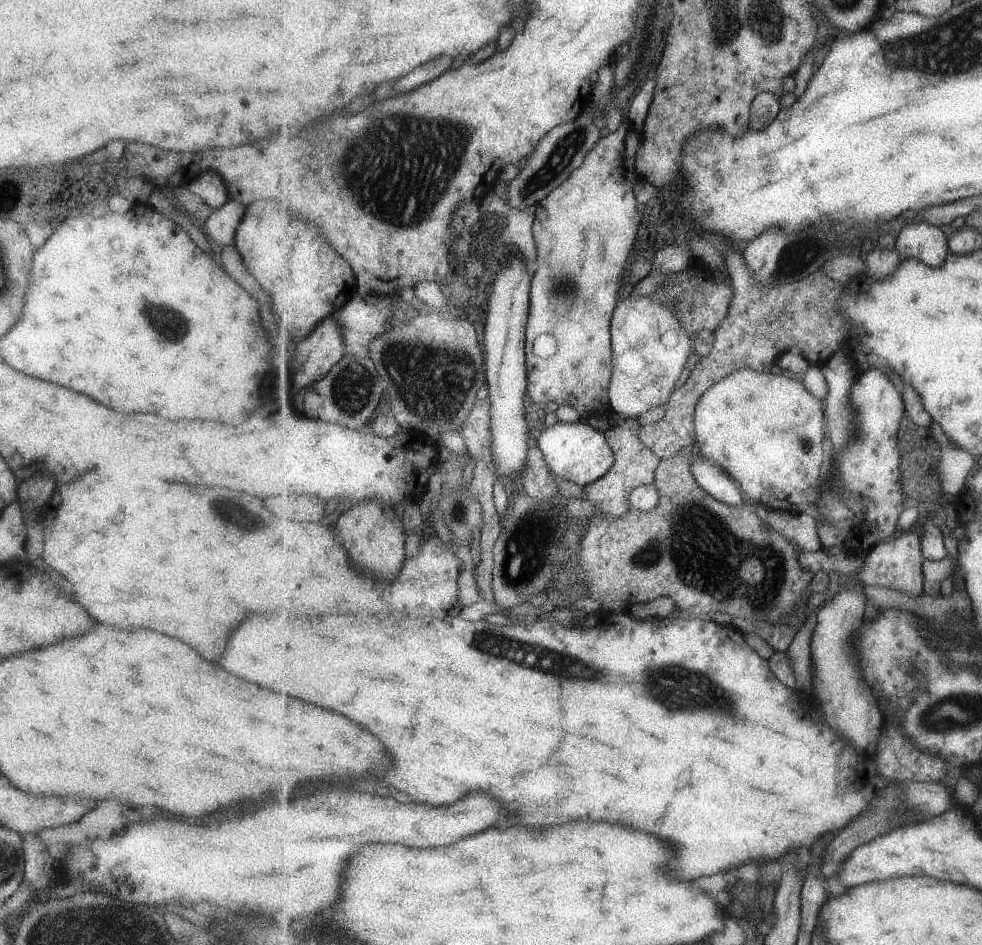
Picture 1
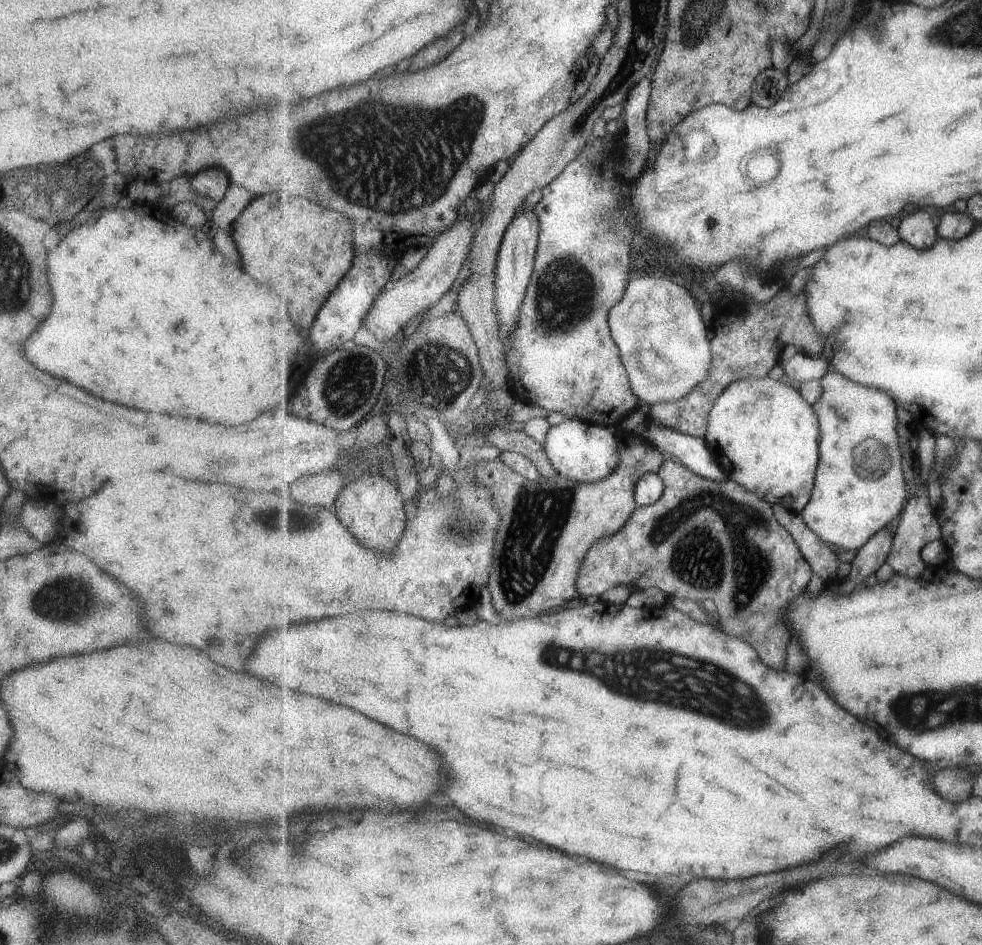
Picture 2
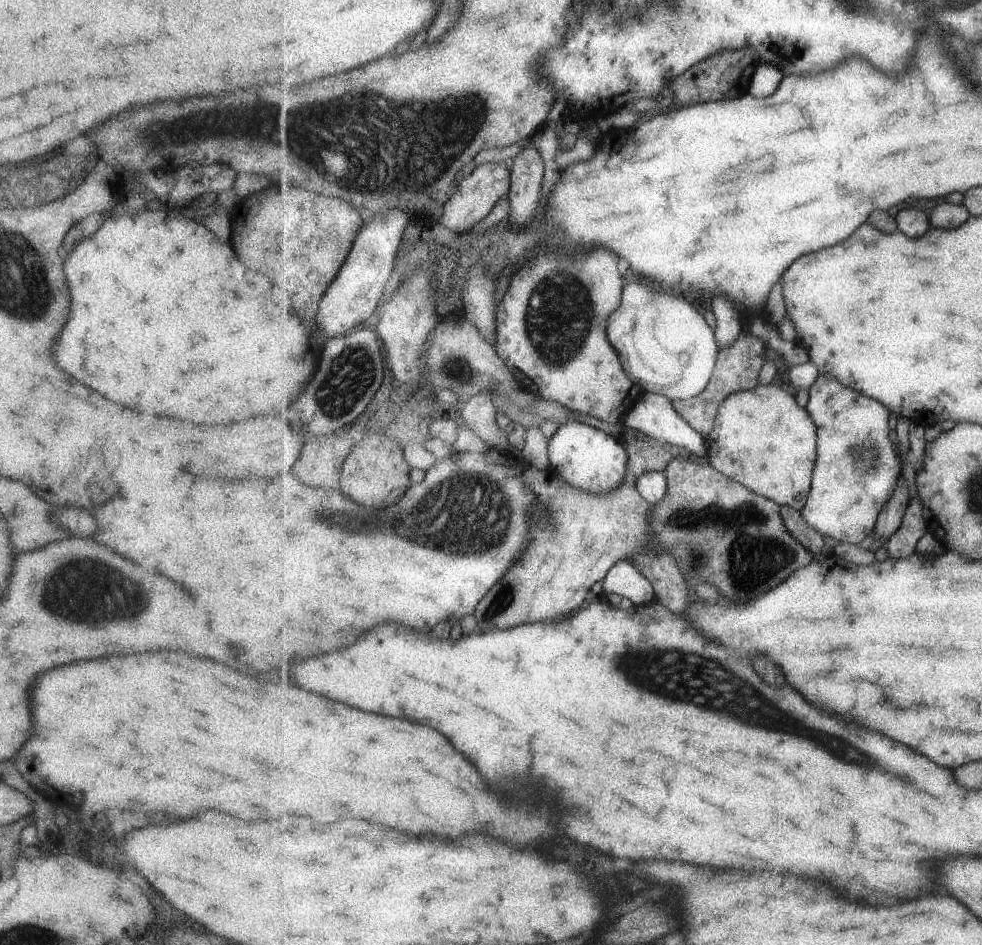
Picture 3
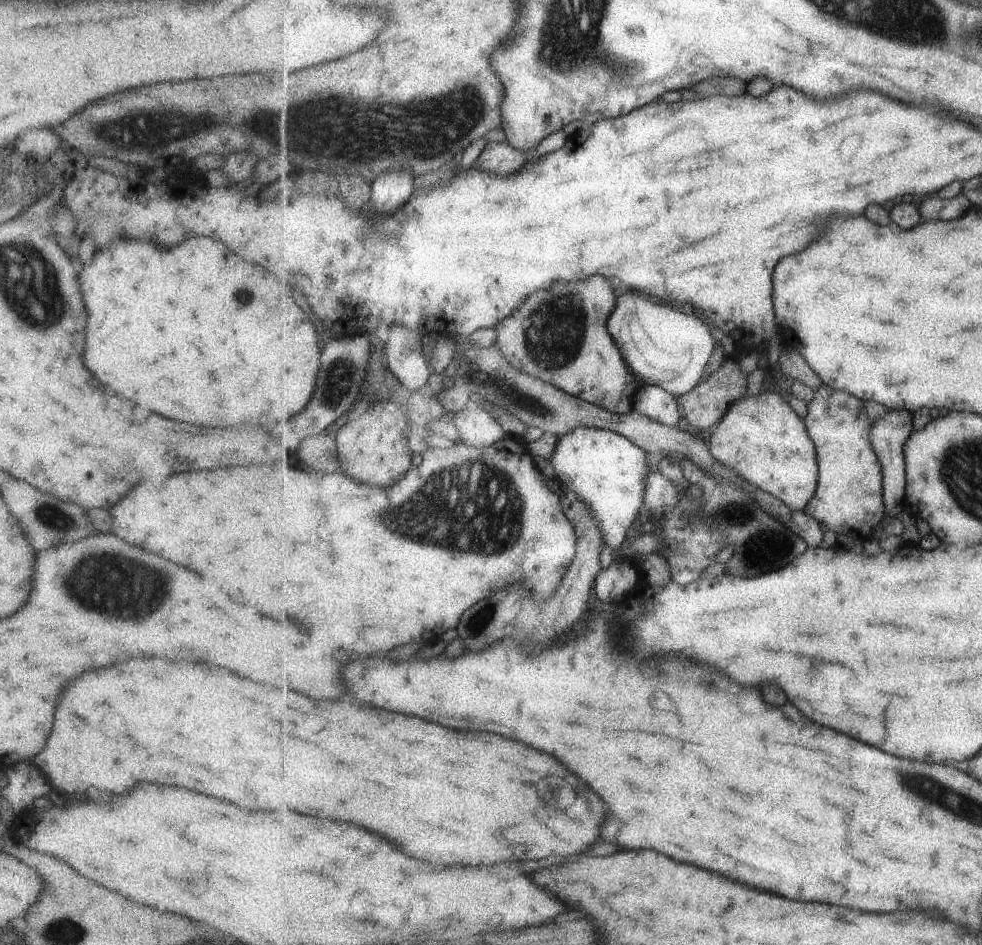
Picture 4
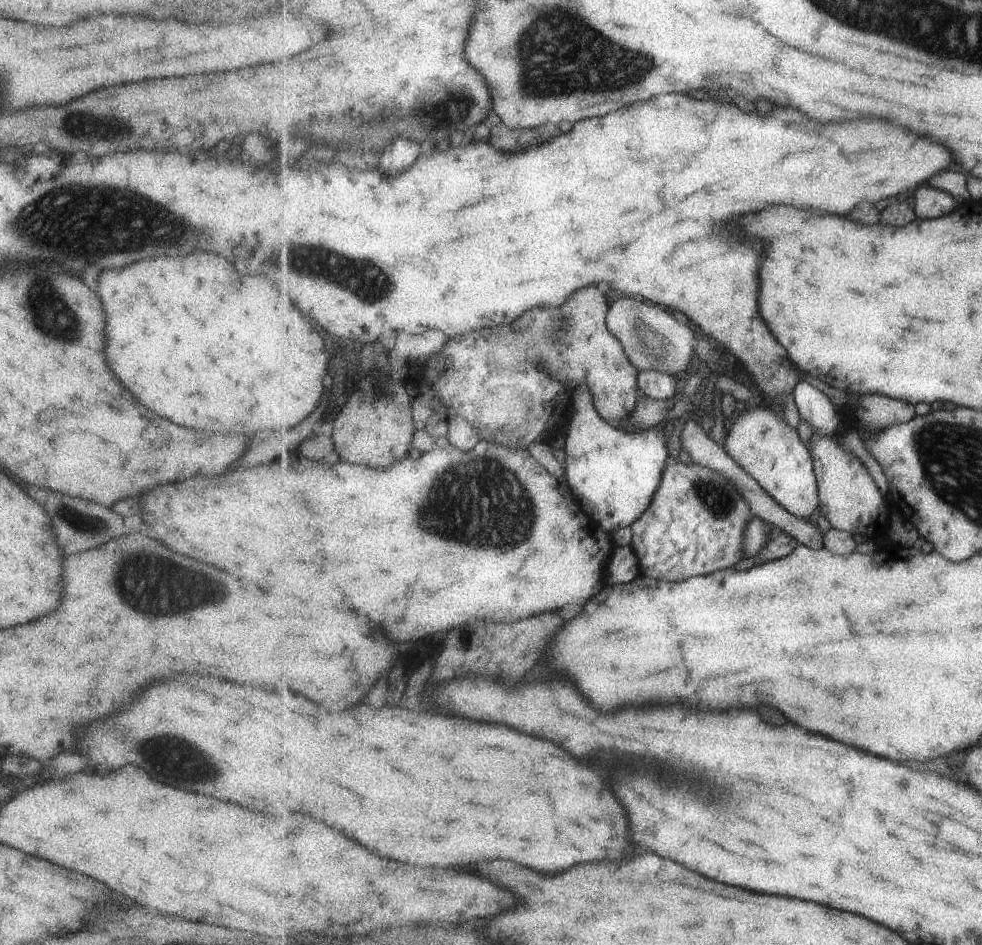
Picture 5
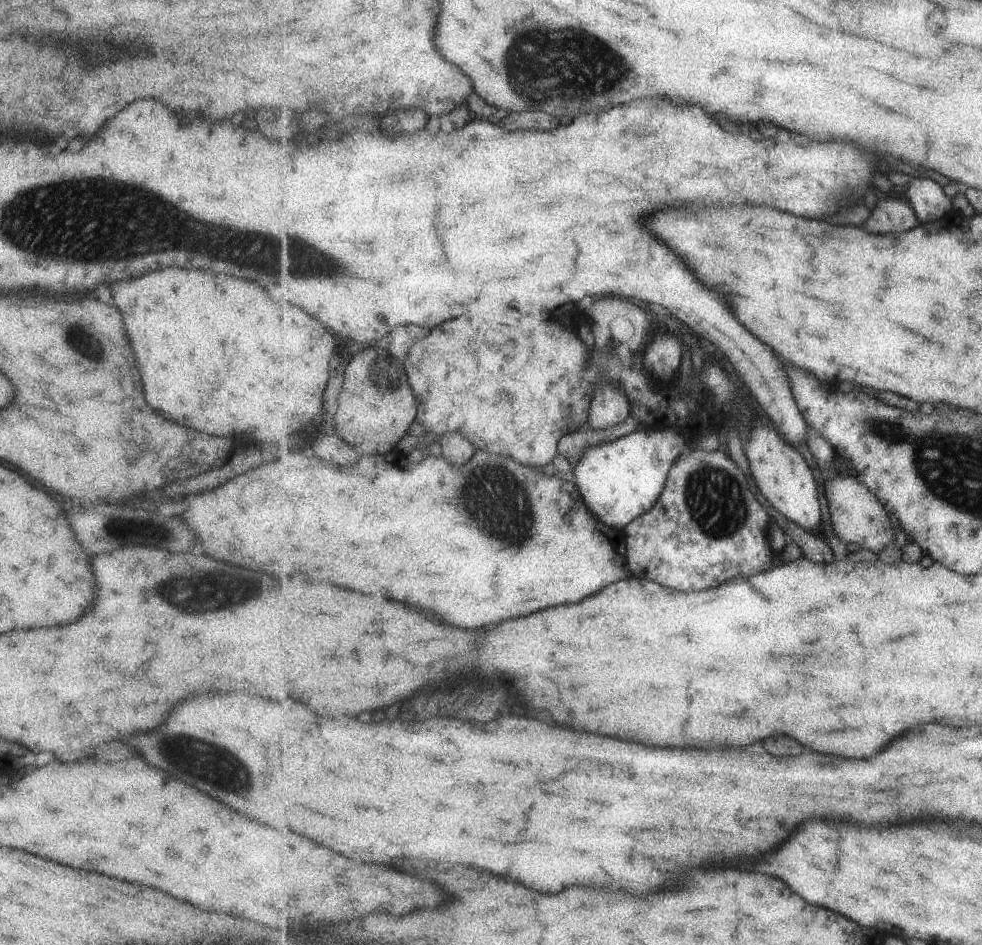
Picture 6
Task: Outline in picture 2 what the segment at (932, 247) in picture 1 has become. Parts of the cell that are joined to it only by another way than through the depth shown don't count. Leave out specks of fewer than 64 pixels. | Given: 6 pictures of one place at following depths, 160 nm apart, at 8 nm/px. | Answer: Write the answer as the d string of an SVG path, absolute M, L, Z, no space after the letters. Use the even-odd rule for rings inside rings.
M925 210L907 216L900 222L900 240L903 238L903 242L919 250L929 250L937 244L940 237L939 228L933 219L930 212Z

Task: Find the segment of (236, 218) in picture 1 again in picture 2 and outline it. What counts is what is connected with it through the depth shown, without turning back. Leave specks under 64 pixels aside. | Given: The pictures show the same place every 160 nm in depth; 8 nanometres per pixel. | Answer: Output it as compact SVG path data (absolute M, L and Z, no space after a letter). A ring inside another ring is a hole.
M230 183L223 198L212 210L212 222L216 224L217 228L229 232L233 220L251 202L252 198L252 194L246 187L235 186Z

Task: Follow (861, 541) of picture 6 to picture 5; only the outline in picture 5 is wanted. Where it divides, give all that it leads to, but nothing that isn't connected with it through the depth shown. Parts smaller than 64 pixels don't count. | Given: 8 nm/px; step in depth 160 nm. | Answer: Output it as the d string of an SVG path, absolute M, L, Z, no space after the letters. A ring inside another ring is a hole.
M816 431L809 446L814 458L820 492L820 506L817 513L824 515L830 521L831 528L864 535L865 538L886 532L890 522L888 502L883 498L873 476L861 464L861 460L845 452L837 444L837 437L821 435Z

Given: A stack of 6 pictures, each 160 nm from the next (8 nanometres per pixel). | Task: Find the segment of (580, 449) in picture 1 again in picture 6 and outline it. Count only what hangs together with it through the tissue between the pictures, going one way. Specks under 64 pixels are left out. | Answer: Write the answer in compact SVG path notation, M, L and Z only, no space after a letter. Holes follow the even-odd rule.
M675 427L664 429L643 428L630 435L618 439L611 438L608 443L588 448L583 454L584 457L573 468L573 474L589 510L604 524L613 528L625 529L635 519L645 516L651 509L655 508L657 501L665 490L675 461L687 449L689 449L687 438Z

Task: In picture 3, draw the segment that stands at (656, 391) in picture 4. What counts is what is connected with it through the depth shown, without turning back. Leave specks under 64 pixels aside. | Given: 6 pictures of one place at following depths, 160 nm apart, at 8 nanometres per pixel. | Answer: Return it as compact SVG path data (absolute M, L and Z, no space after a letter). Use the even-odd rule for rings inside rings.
M642 392L635 406L628 412L627 416L623 418L622 424L623 426L627 426L627 428L632 428L637 432L641 432L657 440L657 444L669 442L669 444L685 448L689 451L690 457L703 460L703 462L707 463L707 438L700 432L697 432L697 430L677 412L674 401L667 395Z

